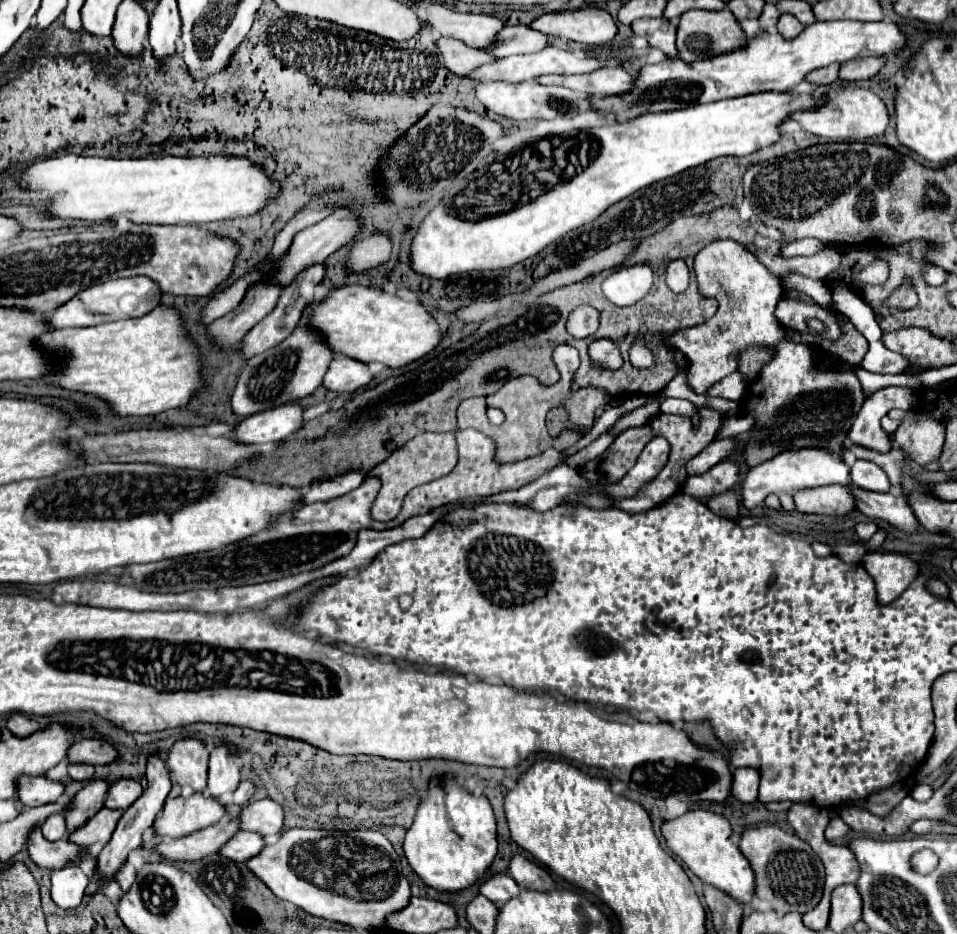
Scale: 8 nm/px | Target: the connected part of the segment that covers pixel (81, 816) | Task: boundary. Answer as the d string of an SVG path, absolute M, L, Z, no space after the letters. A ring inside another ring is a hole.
M94 780L86 784L74 798L70 798L70 810L64 812L66 818L66 830L68 834L76 832L80 826L84 826L98 810L102 810L104 796L108 790L108 782L104 780Z

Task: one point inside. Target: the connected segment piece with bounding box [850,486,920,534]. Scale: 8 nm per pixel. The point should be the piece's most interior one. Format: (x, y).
(891, 508)

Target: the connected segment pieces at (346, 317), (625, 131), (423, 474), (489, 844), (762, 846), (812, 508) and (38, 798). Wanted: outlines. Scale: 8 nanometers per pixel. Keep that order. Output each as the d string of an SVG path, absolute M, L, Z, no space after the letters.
M342 286L326 294L318 304L312 306L308 320L314 328L322 330L328 336L328 346L334 352L340 350L344 356L362 362L382 362L388 368L404 368L406 364L424 358L448 334L444 328L438 326L436 316L420 300L406 300L396 294L388 294L380 288L366 288L366 286Z
M758 92L740 98L728 98L712 104L698 104L670 112L648 112L622 124L578 130L570 134L550 134L502 154L486 170L482 168L464 188L452 188L442 202L424 218L414 244L412 268L432 278L446 278L470 270L510 268L526 258L536 256L548 244L562 238L588 222L594 222L616 202L646 188L648 184L676 176L684 170L702 166L720 156L748 156L760 148L778 144L782 138L780 124L794 112L816 110L828 102L828 94L782 94Z
M452 432L418 434L406 446L392 452L382 464L378 464L374 470L370 470L366 474L366 478L378 478L382 482L382 488L374 500L374 506L372 506L372 516L382 522L394 520L400 512L404 496L412 488L446 476L456 466L456 460L458 460L458 448L456 448L456 440L454 440Z
M432 780L428 796L418 806L414 824L406 830L404 854L426 886L438 892L470 888L488 872L498 854L496 820L490 802L456 786L454 780L446 780L446 784Z
M778 826L748 828L740 838L740 850L756 872L756 896L770 904L772 910L806 914L820 902L824 888L822 860L798 836L792 836Z
M828 485L818 490L798 490L794 494L796 510L804 514L848 516L856 508L856 500L848 486Z
M22 776L18 782L20 802L26 806L44 806L60 800L64 796L64 784L50 780L46 776Z

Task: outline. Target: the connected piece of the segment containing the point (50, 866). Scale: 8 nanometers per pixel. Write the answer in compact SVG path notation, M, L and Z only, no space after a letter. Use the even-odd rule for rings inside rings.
M34 826L26 838L26 850L32 858L32 862L46 870L60 870L72 864L80 862L82 846L72 843L68 838L57 842L46 842L42 838L40 826Z

